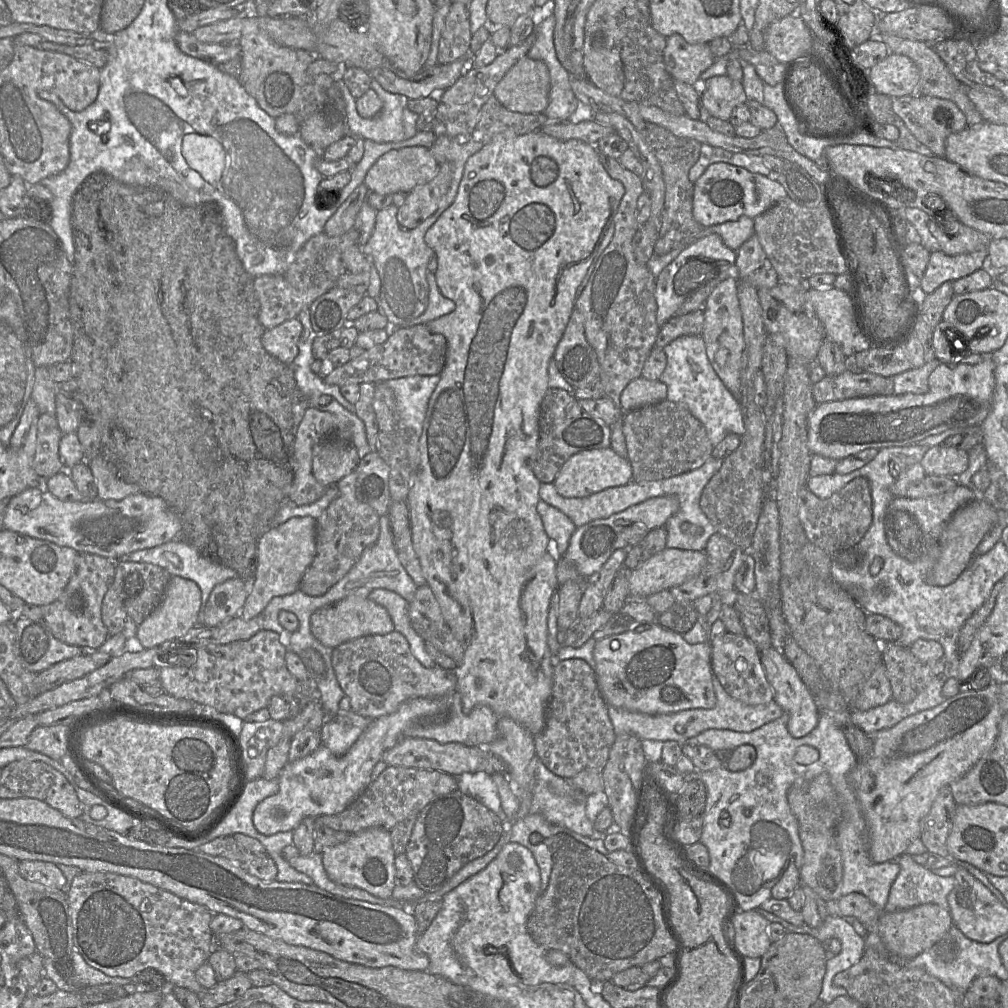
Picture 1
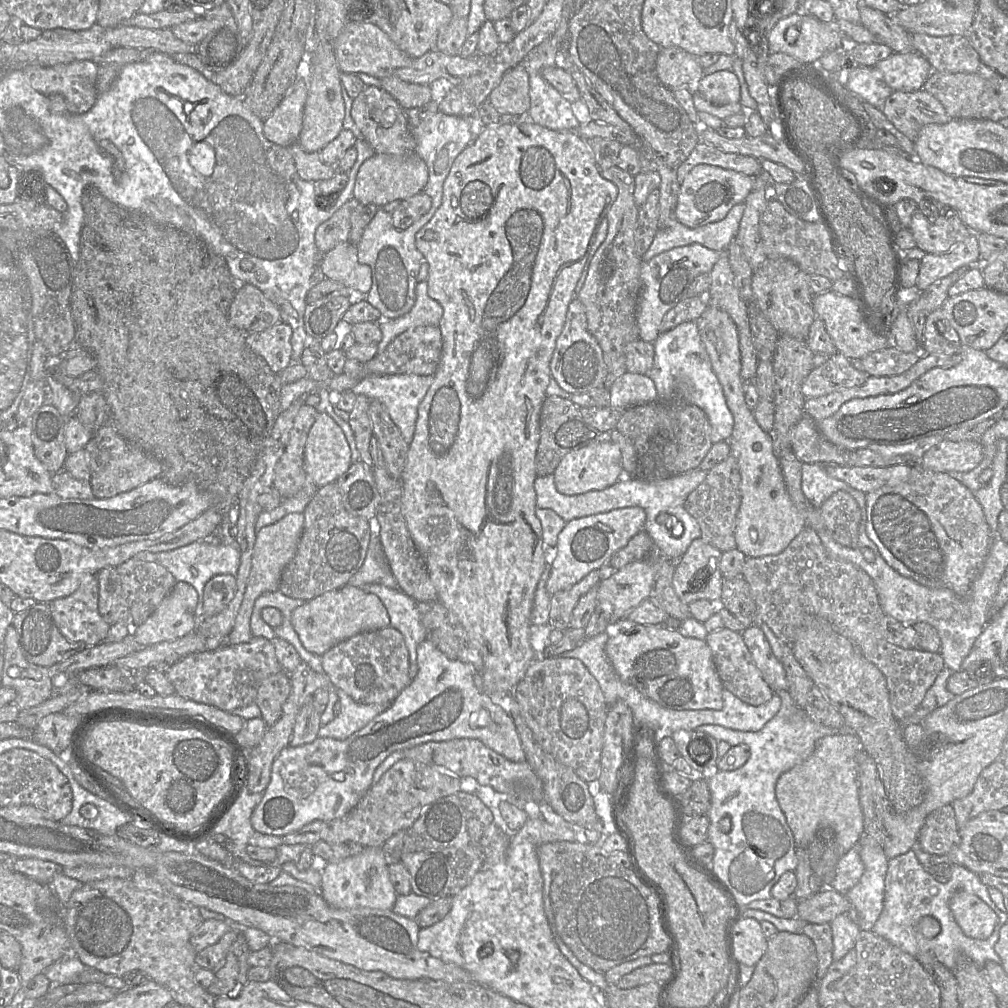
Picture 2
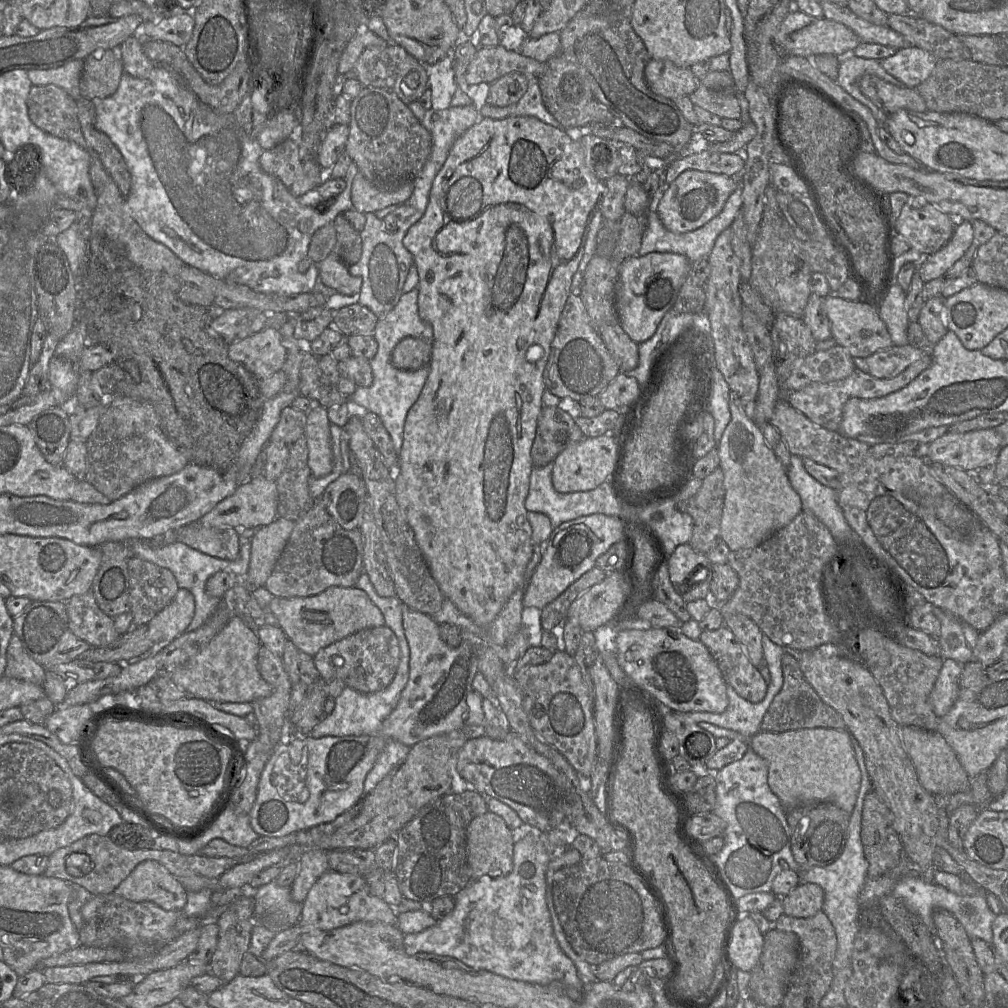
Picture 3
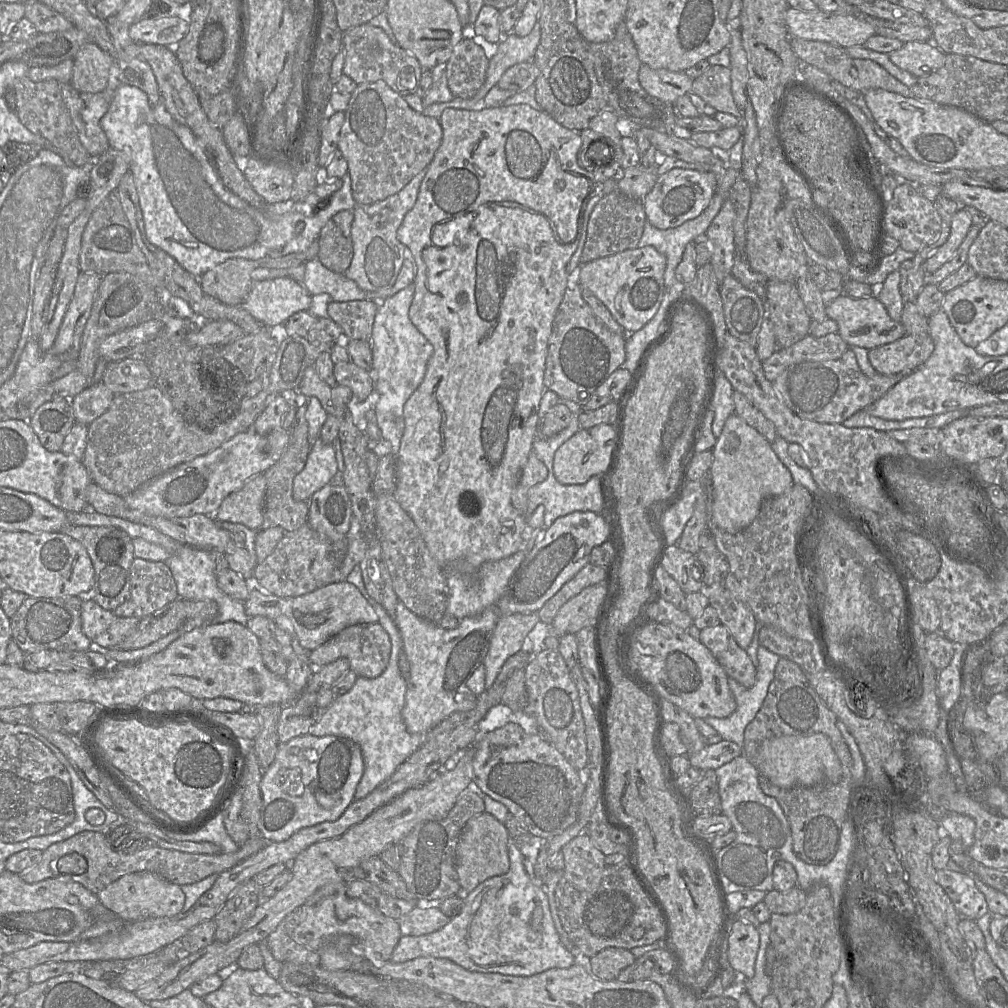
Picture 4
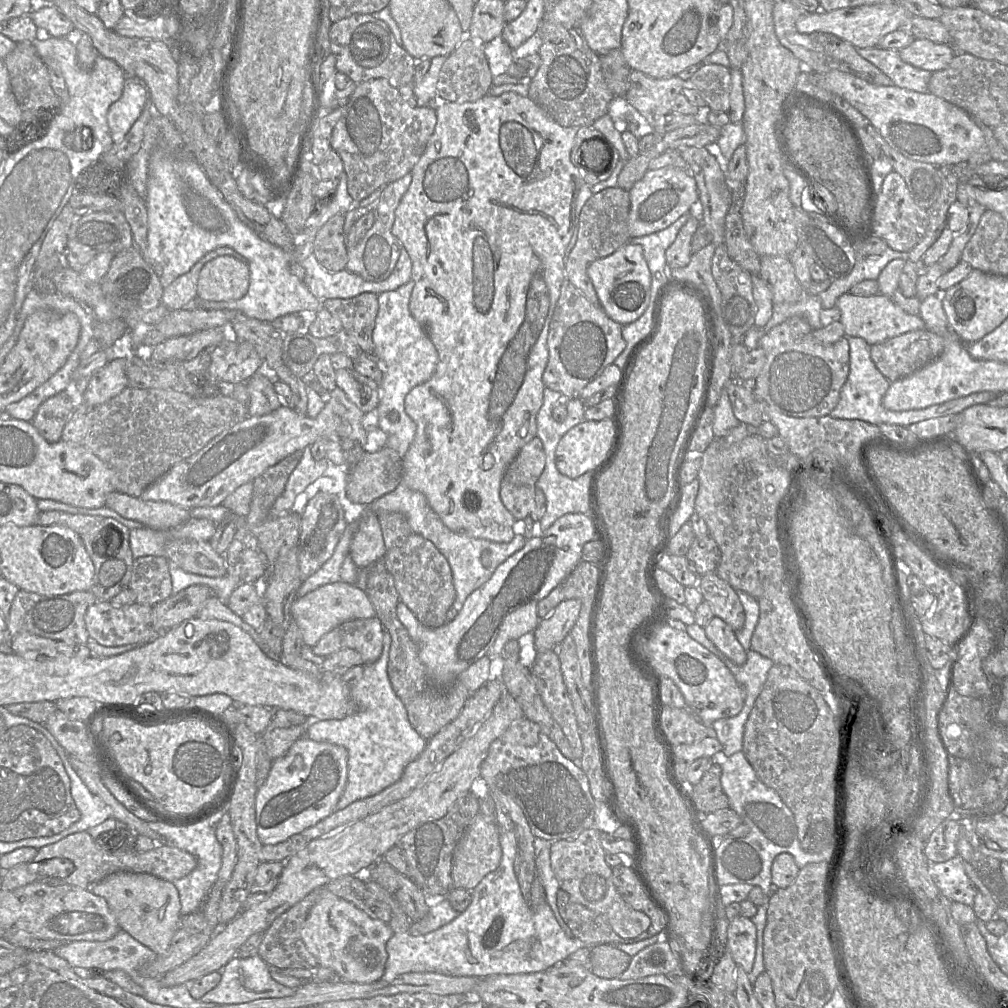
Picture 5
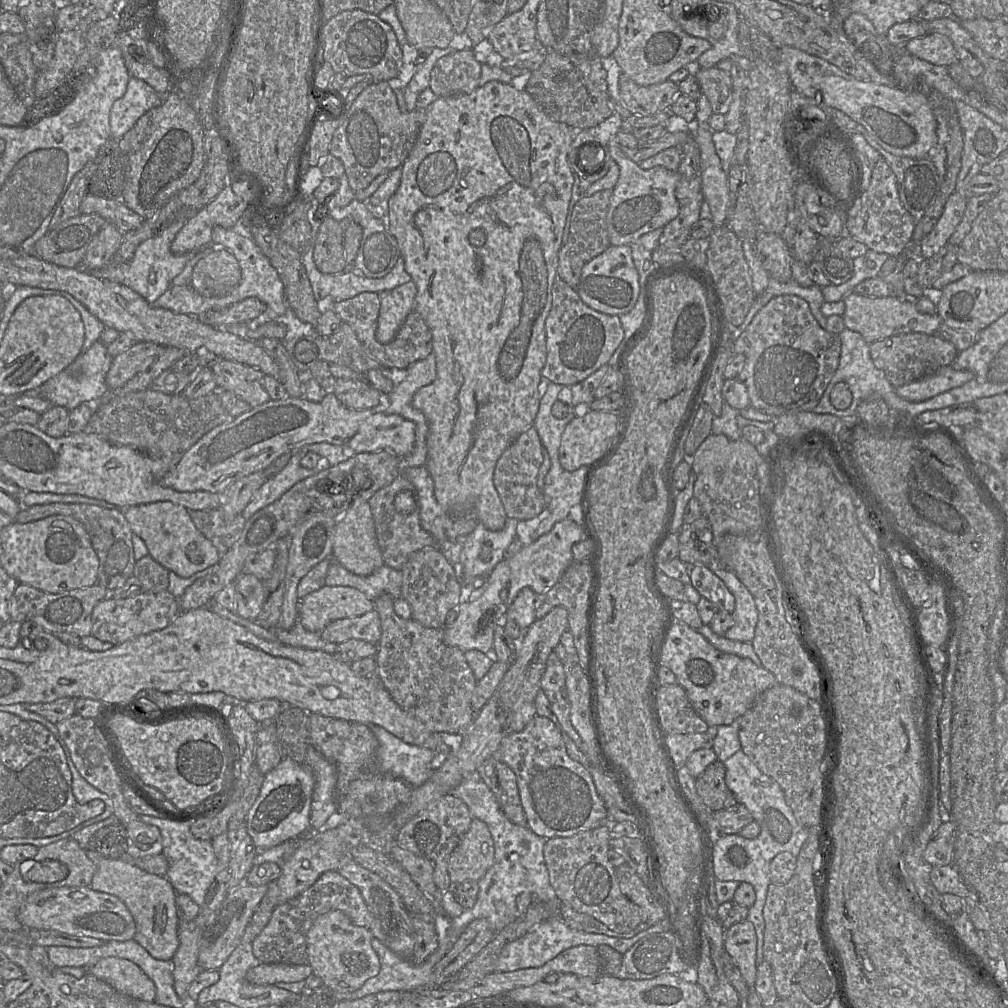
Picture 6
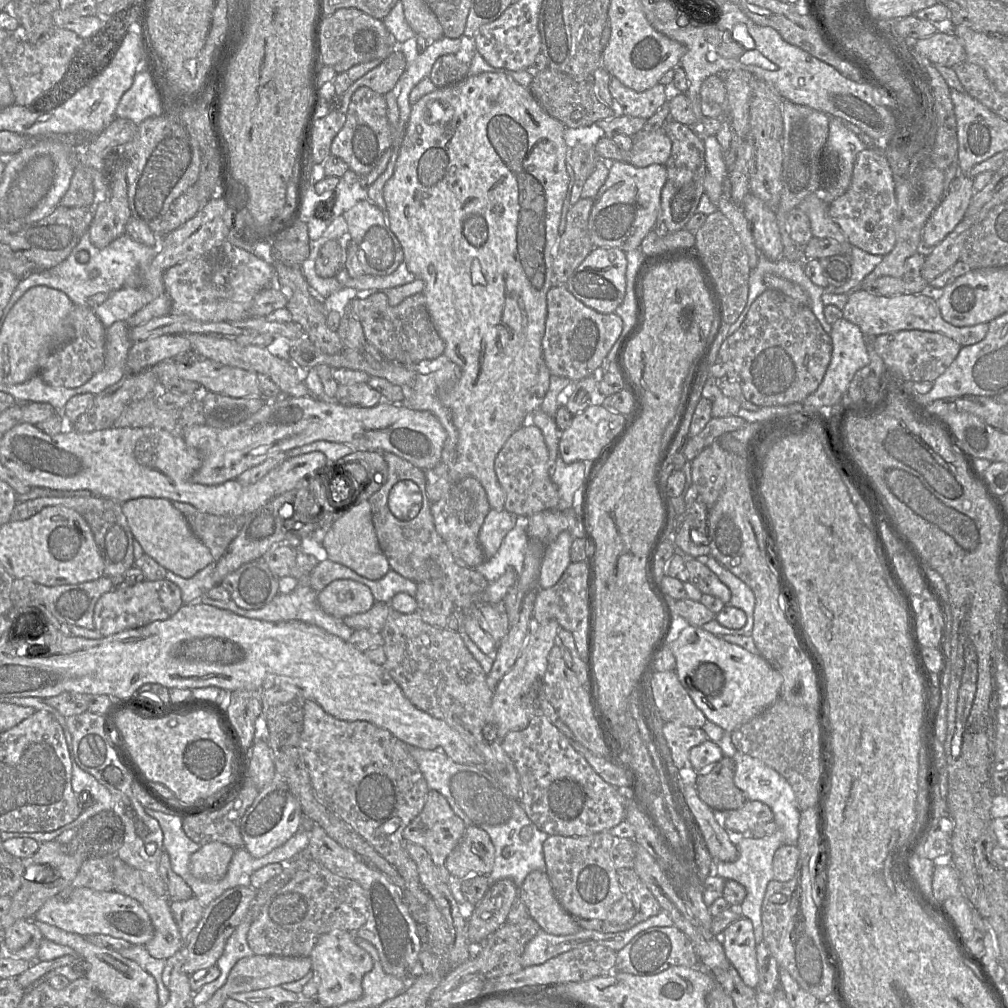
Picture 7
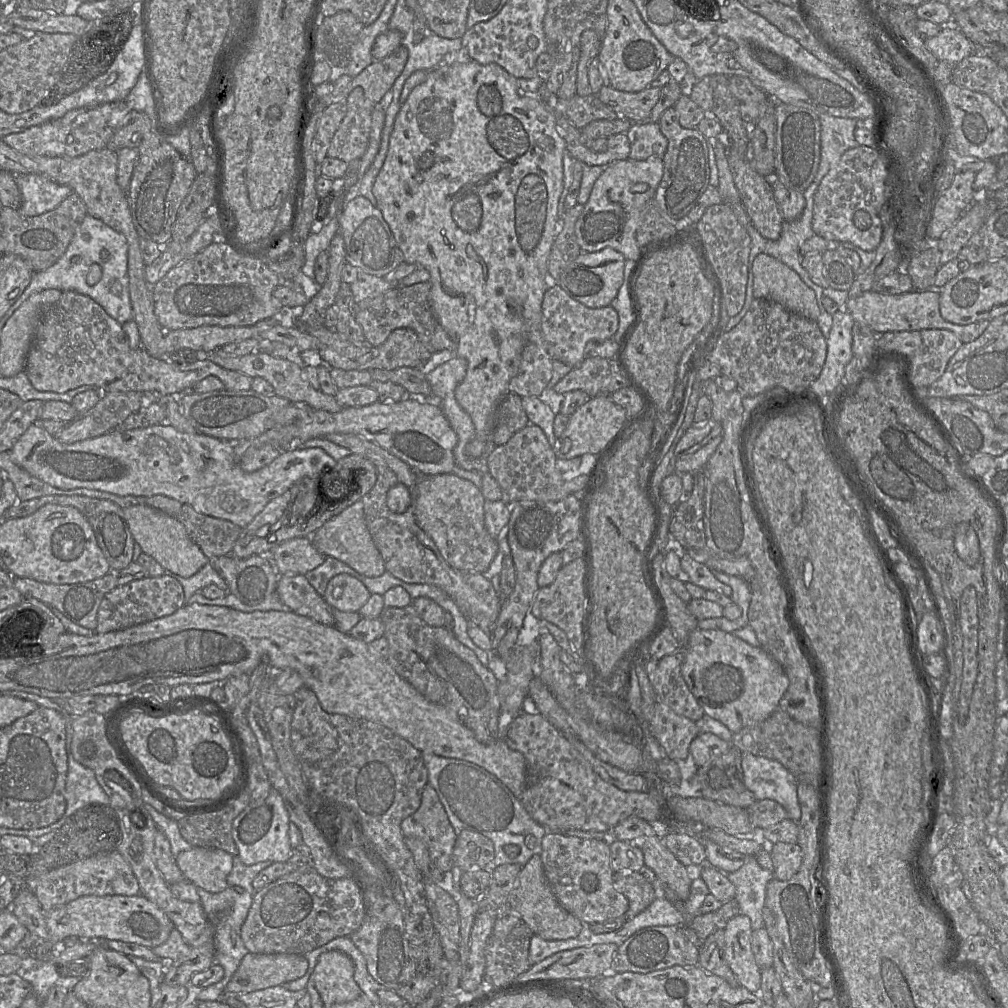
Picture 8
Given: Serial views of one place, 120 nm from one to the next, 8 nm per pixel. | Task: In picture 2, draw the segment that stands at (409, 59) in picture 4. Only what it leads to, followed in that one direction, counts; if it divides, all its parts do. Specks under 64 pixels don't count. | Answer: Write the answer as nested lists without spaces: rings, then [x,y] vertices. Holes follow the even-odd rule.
[[[394,76],[382,78],[381,85],[404,110],[421,108],[432,100],[429,85],[408,83]]]

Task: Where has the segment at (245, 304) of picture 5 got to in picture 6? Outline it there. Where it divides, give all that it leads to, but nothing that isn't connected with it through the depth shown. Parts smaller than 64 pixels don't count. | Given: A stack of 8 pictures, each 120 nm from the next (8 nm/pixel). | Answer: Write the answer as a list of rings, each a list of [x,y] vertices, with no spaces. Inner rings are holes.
[[[188,217],[177,218],[161,234],[141,242],[135,250],[132,260],[125,264],[108,264],[100,270],[86,270],[96,277],[107,279],[124,285],[140,294],[146,301],[152,304],[171,285],[172,280],[178,276],[198,251],[176,255],[171,251],[171,244],[177,233],[185,225]],[[242,223],[236,224],[232,228],[216,226],[212,231],[209,245],[223,245],[236,258],[241,270],[239,283],[230,294],[219,298],[219,302],[225,303],[226,307],[249,297],[256,297],[263,302],[266,305],[265,311],[253,321],[248,322],[248,327],[257,327],[263,323],[274,321],[277,317],[286,313],[286,310],[290,307],[286,300],[283,283],[269,259],[250,237],[250,231],[247,227],[244,227]]]

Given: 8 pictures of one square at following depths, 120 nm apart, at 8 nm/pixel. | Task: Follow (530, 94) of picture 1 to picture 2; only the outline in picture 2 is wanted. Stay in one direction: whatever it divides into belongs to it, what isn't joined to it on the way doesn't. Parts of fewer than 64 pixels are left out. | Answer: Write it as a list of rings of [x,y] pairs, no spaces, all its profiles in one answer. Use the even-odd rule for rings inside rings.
[[[518,65],[503,75],[490,93],[488,101],[501,113],[526,116],[530,108],[529,92],[529,75]]]

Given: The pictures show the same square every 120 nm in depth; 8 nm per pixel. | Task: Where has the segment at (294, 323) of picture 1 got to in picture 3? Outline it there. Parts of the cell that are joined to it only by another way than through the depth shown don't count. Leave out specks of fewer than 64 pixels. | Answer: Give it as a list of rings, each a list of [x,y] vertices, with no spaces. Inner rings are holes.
[[[272,325],[229,344],[229,357],[260,379],[281,370],[287,353],[280,329]]]

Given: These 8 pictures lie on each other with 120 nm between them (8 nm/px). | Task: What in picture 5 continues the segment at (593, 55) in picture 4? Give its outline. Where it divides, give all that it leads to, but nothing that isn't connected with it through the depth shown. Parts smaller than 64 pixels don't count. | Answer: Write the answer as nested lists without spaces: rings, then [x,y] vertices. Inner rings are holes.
[[[620,49],[599,55],[604,81],[613,96],[625,97],[630,86],[631,68],[626,63]]]

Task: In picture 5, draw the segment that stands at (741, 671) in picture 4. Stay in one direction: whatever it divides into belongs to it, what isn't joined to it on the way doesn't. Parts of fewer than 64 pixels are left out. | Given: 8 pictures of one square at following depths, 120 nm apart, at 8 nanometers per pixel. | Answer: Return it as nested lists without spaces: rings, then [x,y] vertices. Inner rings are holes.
[[[715,616],[704,628],[708,639],[732,662],[745,664],[747,654],[735,636],[735,631],[722,619]]]

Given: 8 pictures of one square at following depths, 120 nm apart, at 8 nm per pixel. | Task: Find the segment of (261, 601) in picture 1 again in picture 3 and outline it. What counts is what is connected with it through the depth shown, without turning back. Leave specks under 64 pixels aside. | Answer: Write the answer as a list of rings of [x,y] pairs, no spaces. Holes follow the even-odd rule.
[[[277,516],[270,524],[261,527],[254,534],[254,536],[250,538],[250,562],[248,571],[243,578],[244,583],[249,589],[257,589],[264,586],[268,577],[271,575],[278,558],[287,544],[295,524],[295,520],[289,520]],[[233,615],[215,637],[195,656],[177,667],[170,678],[188,696],[209,702],[252,703],[272,693],[272,687],[258,670],[261,645],[256,632],[240,616]]]

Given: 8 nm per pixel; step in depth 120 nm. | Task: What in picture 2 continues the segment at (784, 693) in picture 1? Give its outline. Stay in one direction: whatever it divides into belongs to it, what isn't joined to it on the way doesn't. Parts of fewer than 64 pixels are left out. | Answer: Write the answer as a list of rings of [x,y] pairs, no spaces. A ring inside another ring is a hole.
[[[750,626],[741,634],[756,667],[773,691],[788,691],[786,673],[758,626]]]

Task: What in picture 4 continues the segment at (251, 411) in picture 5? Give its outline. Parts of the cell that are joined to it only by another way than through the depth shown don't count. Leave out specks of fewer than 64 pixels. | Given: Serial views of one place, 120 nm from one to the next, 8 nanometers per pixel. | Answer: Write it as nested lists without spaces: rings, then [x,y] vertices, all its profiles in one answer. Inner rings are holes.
[[[281,394],[271,395],[254,421],[254,430],[262,436],[277,429],[289,430],[294,422],[296,409],[289,405]]]

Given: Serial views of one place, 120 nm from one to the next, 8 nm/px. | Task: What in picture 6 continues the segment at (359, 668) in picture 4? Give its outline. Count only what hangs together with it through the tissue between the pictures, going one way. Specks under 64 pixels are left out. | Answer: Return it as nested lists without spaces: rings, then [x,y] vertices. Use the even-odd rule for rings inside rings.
[[[373,609],[361,616],[335,620],[320,635],[322,640],[335,644],[356,639],[378,645],[381,637],[379,613]]]

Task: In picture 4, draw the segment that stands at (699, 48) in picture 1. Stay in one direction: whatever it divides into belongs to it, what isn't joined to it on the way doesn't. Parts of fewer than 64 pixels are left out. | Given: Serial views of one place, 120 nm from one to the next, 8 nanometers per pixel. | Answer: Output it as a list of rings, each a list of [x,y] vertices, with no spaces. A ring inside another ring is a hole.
[[[642,64],[638,72],[638,81],[650,96],[673,104],[677,98],[688,94],[693,80],[684,72],[652,69]]]

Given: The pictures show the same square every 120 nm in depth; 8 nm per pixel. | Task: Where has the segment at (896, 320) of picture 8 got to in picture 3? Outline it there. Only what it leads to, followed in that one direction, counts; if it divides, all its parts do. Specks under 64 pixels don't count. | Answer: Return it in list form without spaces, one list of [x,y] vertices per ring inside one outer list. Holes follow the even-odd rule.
[[[829,294],[824,297],[824,307],[831,326],[831,334],[836,344],[848,350],[852,357],[867,358],[868,356],[893,346],[892,339],[878,310],[857,301],[843,299]]]

